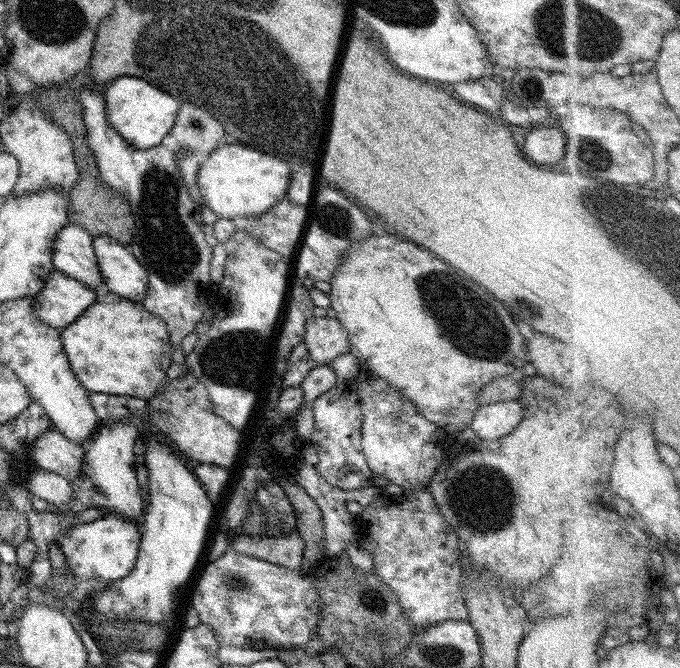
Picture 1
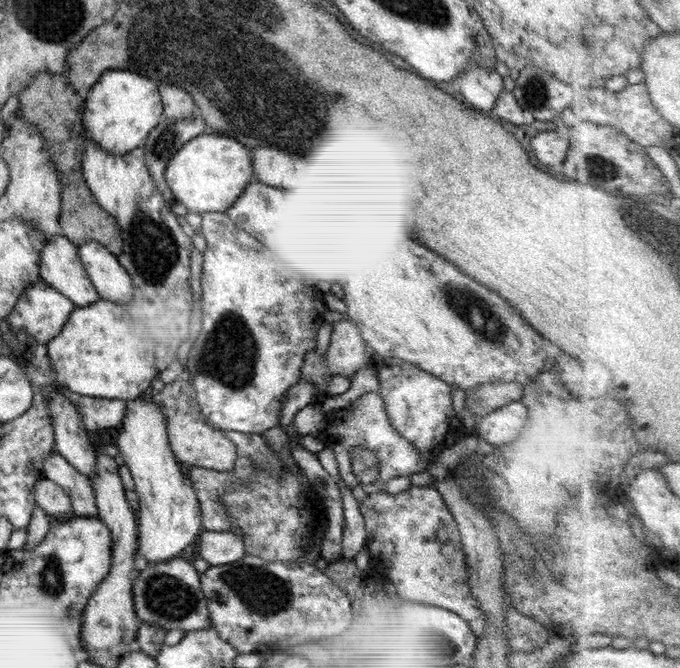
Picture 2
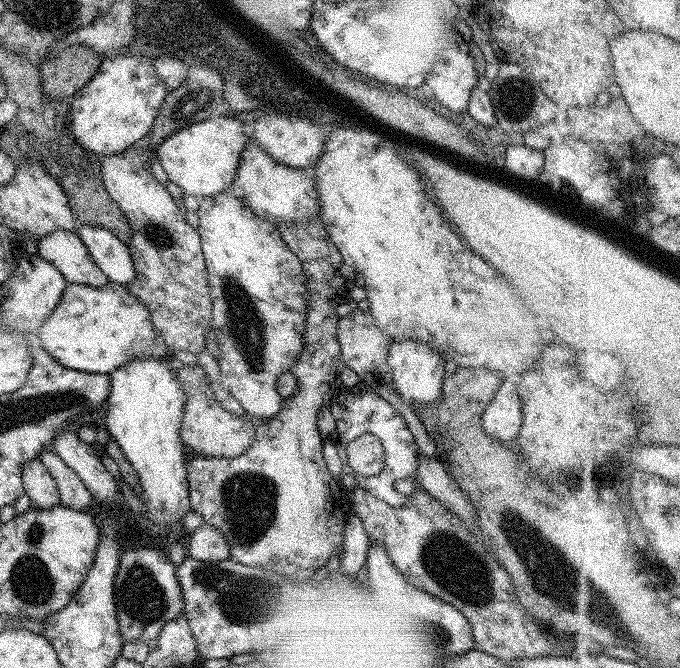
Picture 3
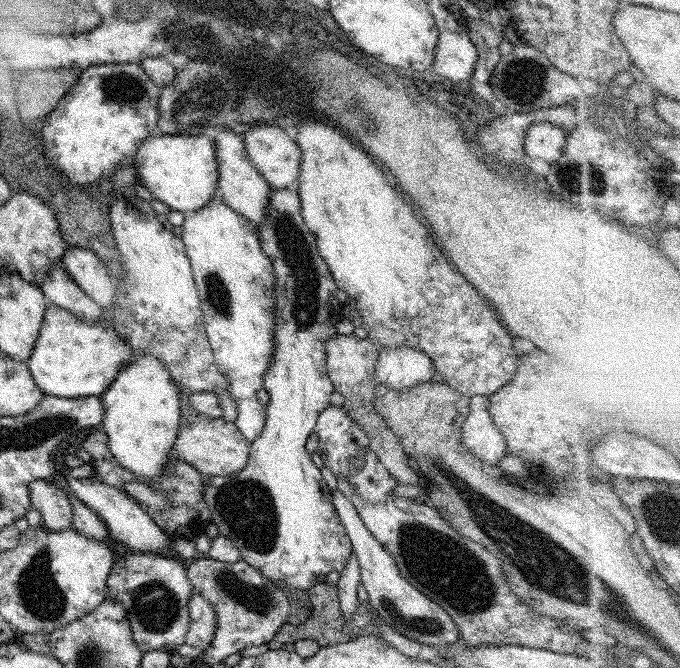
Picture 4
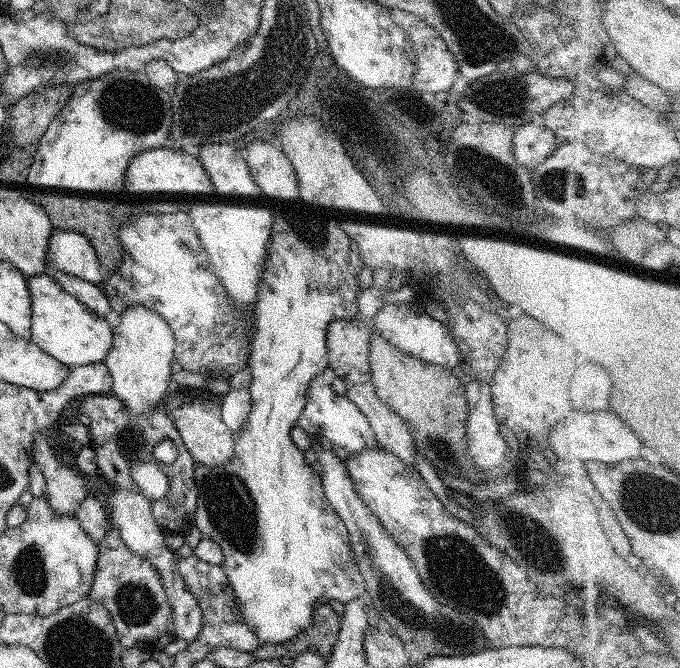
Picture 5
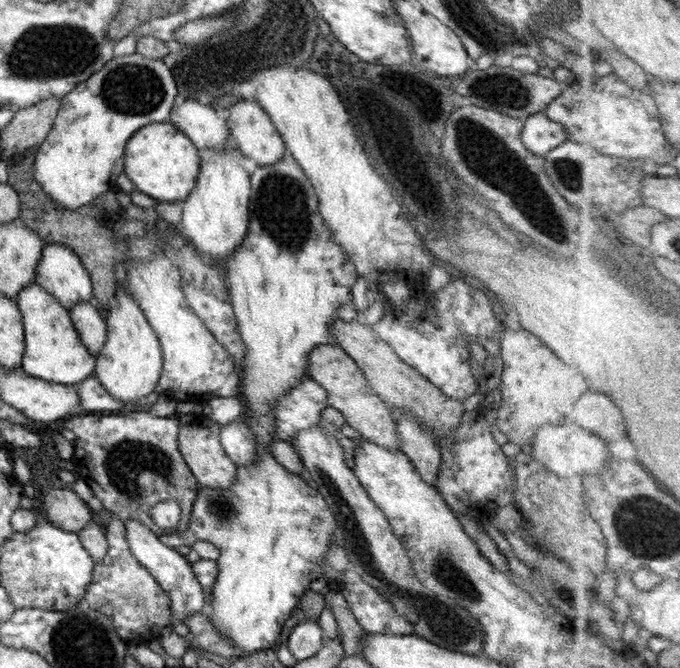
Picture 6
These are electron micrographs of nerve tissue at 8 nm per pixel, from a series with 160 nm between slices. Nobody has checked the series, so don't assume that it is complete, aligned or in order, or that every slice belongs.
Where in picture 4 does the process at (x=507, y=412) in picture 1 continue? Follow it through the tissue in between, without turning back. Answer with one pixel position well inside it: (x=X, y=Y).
(x=479, y=435)

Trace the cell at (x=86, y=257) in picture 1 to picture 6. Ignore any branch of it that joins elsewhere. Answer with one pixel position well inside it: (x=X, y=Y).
(x=91, y=326)

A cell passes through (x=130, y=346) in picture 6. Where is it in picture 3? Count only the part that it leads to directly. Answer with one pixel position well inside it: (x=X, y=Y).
(x=145, y=404)

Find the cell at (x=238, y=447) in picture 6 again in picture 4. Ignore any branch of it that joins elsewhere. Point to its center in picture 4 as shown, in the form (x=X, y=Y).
(x=236, y=281)

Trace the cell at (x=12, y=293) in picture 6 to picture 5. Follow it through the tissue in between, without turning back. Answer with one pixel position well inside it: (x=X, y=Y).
(x=16, y=231)

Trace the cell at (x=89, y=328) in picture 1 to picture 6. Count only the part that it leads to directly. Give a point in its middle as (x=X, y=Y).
(x=55, y=349)

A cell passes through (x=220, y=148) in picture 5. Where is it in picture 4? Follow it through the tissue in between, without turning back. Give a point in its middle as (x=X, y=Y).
(x=239, y=184)

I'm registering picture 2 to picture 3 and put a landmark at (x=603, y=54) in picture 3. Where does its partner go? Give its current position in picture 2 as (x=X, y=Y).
(x=612, y=43)

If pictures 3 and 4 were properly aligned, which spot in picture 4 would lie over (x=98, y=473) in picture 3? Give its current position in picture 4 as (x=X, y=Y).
(x=104, y=492)

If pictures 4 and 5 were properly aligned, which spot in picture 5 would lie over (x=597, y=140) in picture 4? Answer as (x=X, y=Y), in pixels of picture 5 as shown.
(x=588, y=144)

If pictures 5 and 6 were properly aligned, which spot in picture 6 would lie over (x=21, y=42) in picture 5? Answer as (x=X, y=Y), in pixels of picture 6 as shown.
(x=30, y=40)

